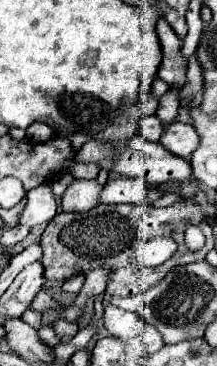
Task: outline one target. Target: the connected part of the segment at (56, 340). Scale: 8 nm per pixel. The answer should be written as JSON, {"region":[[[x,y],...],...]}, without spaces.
{"region":[[[42,326],[42,328],[38,330],[38,334],[40,334],[40,338],[42,338],[48,346],[56,346],[56,344],[60,344],[60,340],[62,340],[52,326]]]}

